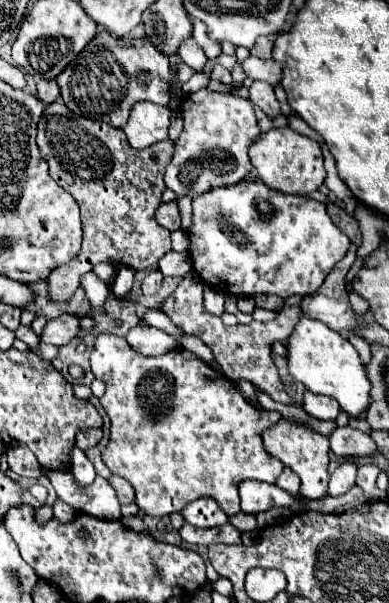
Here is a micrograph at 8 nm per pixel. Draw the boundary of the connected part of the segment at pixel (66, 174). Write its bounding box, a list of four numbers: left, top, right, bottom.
[36,101,174,301]

